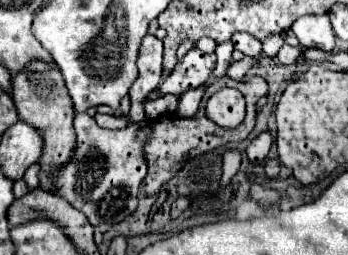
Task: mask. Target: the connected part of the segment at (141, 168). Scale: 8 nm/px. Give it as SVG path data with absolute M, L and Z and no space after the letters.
M77 114L75 132L77 148L71 162L57 174L57 192L81 210L89 218L91 226L107 232L137 208L139 186L147 174L143 144L151 130L145 124L131 124L125 130L105 130L93 122L93 116Z

